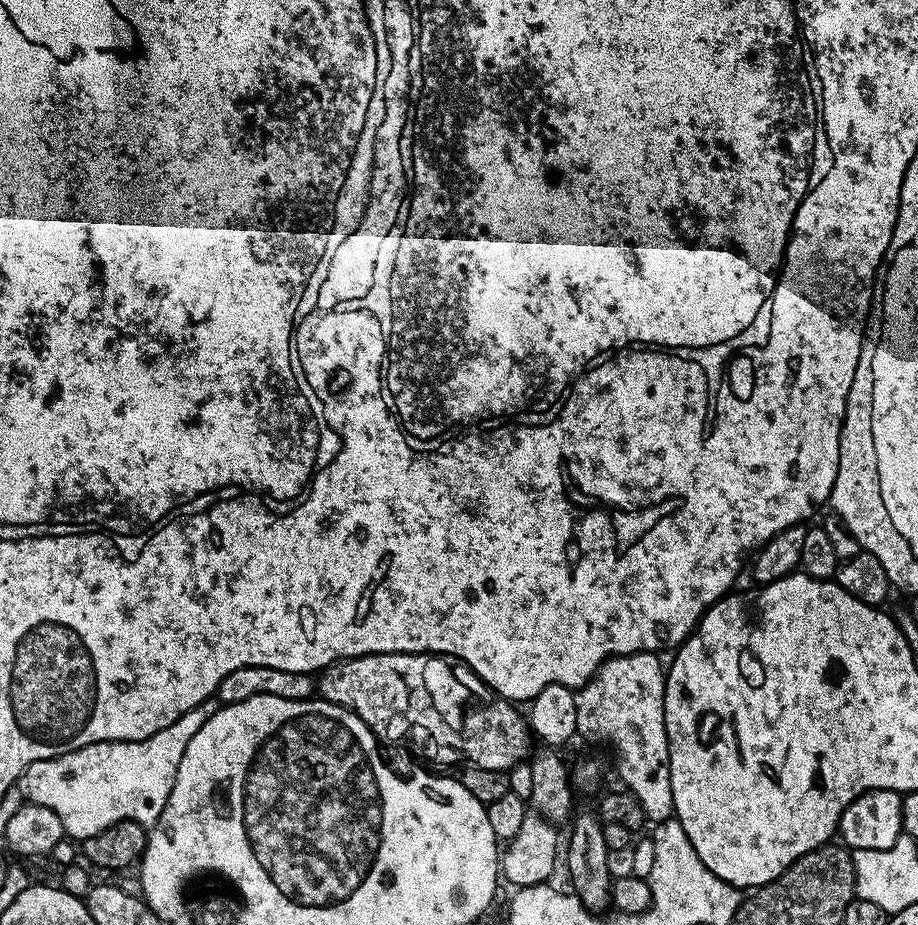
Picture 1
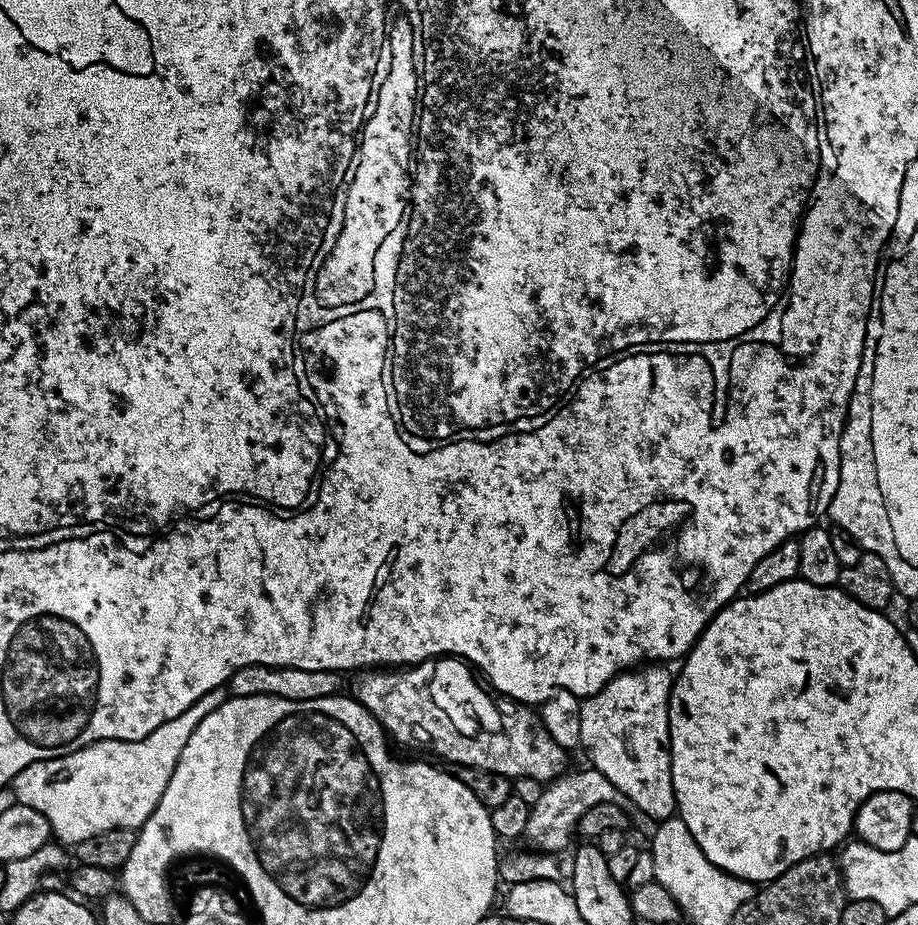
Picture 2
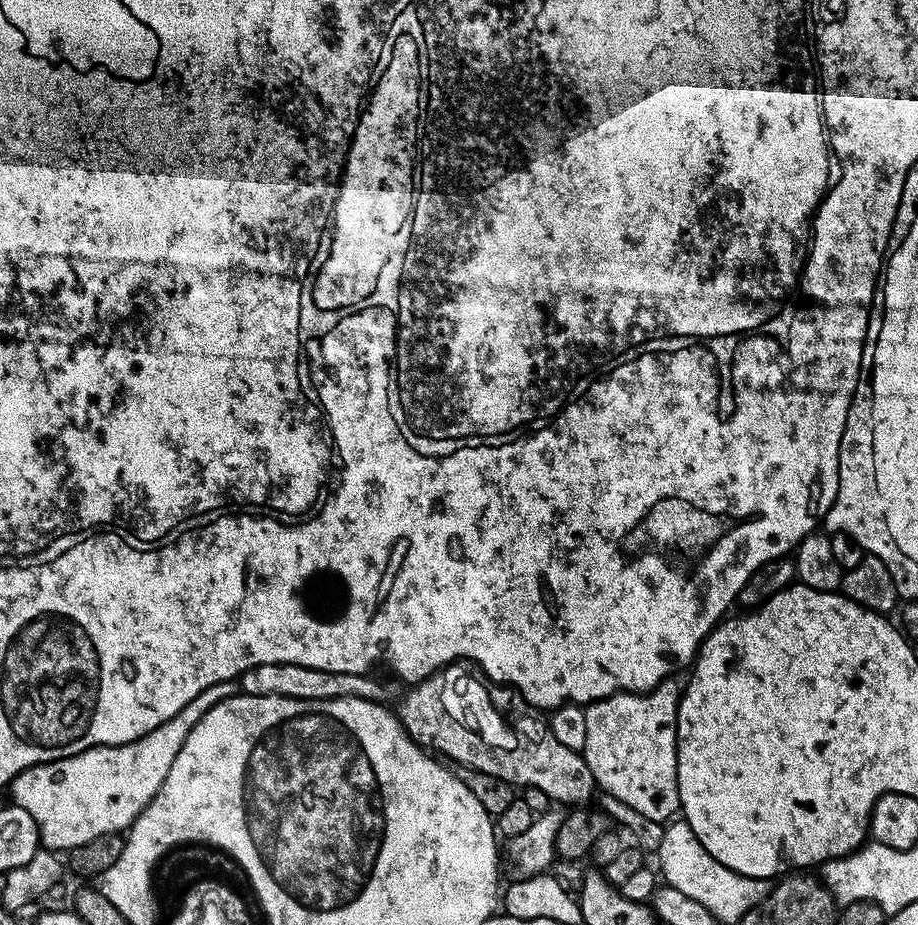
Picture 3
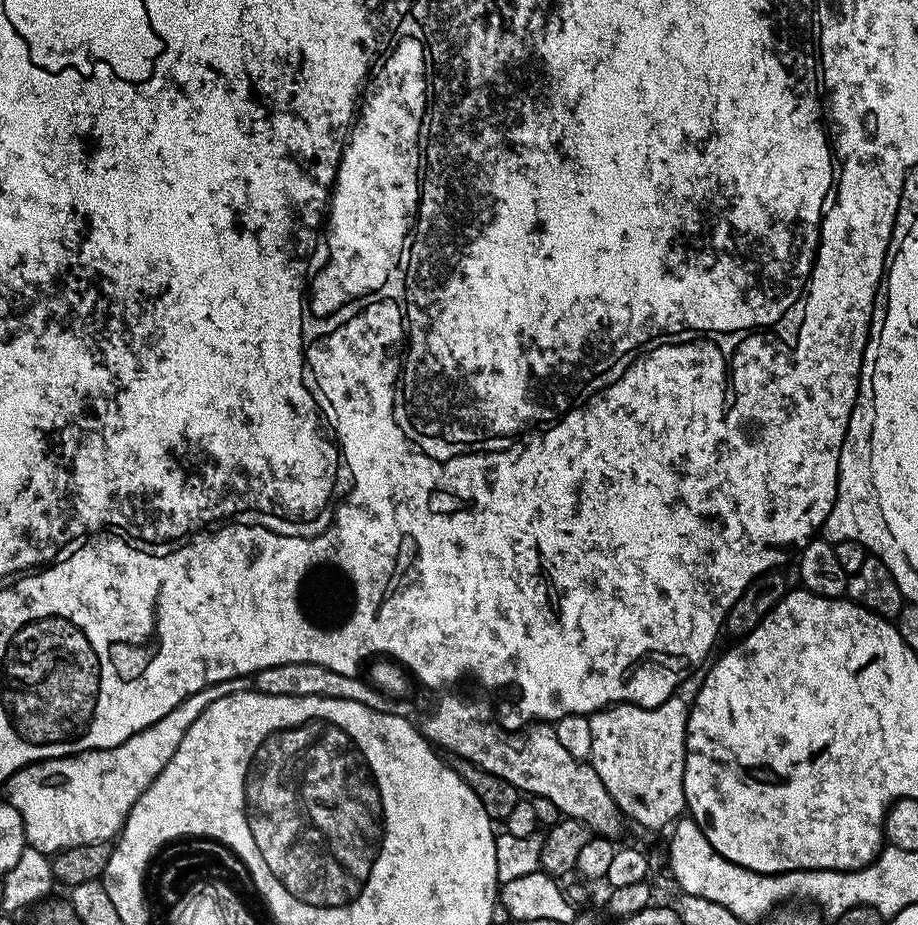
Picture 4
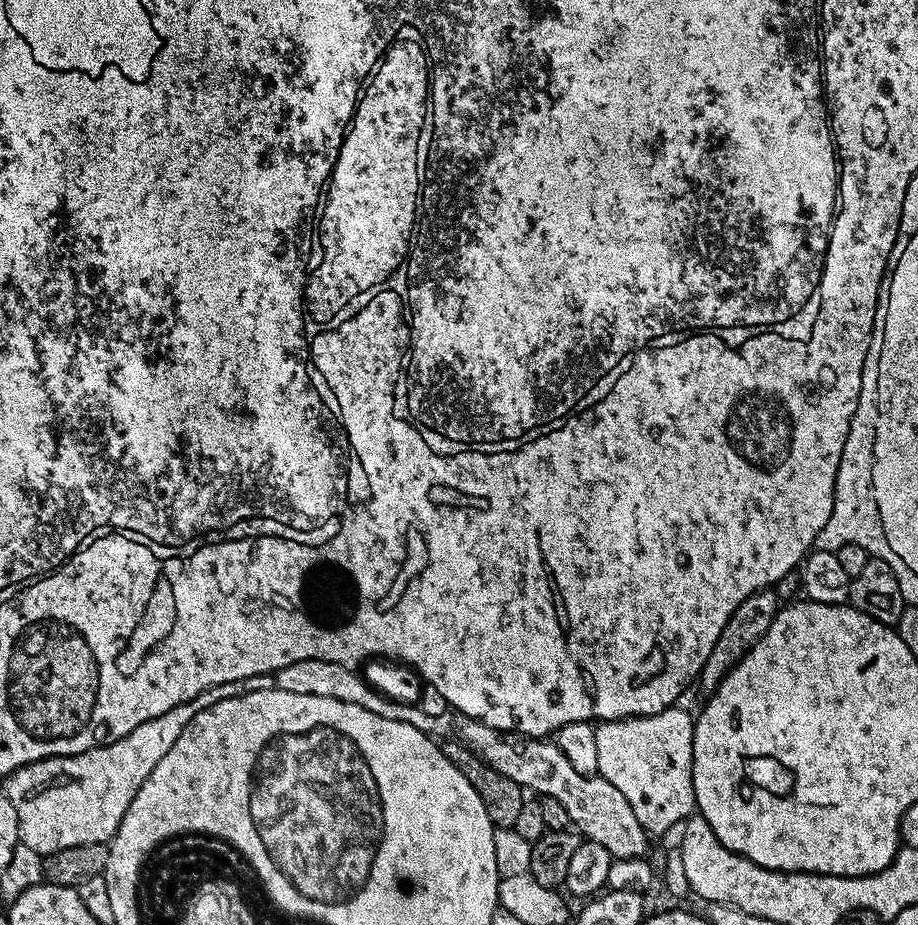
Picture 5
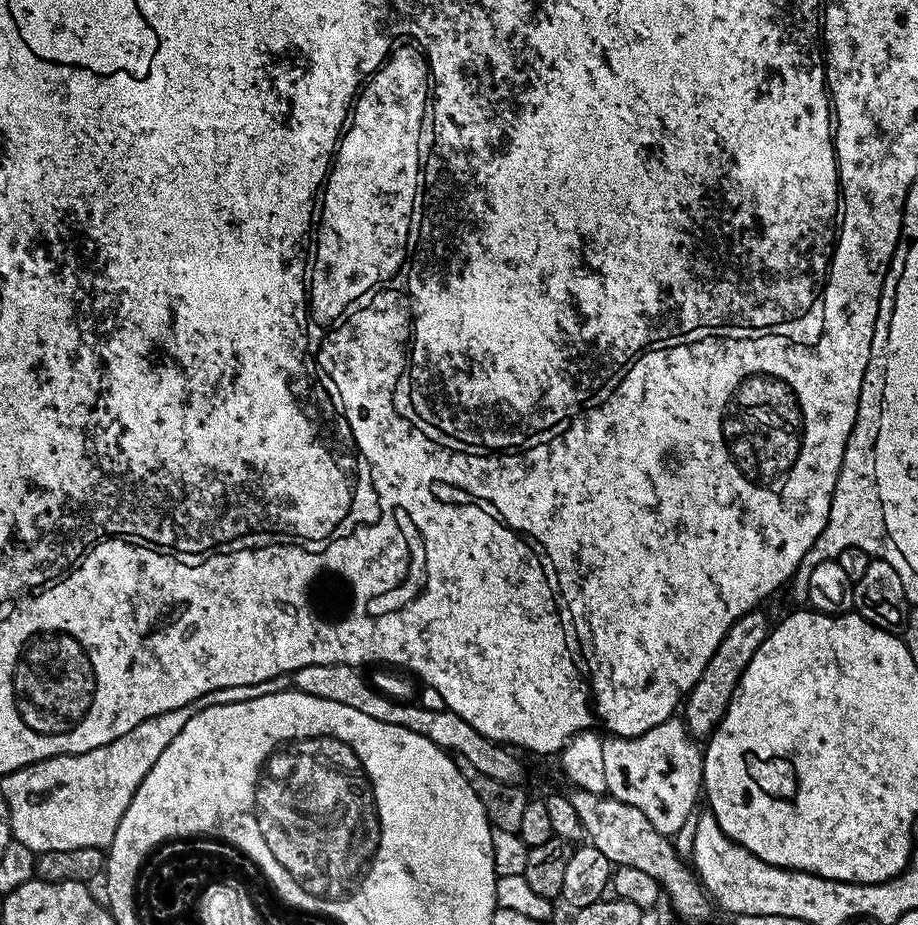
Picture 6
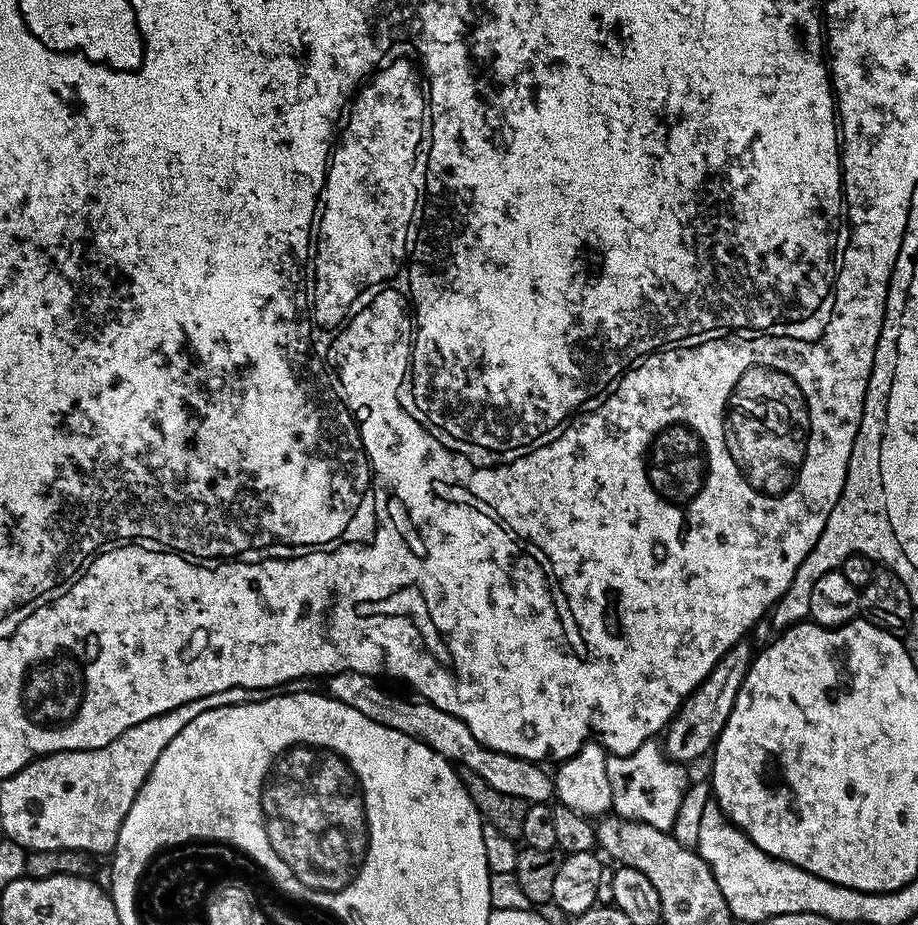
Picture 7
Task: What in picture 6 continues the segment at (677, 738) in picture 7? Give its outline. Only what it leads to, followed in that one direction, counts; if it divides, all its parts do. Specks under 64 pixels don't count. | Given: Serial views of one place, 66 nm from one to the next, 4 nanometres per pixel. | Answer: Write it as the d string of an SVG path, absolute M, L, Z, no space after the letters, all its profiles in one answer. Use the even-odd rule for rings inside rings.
M764 610L747 612L742 618L738 618L738 622L734 622L734 626L730 626L730 630L726 630L726 638L718 642L718 650L714 650L710 662L706 662L702 678L698 678L698 682L683 701L682 719L689 736L707 738L720 725L730 706L730 698L738 686L740 675L746 670L746 666L750 666L750 658L754 658L758 646L762 646L769 631L770 623L768 624L768 616Z

